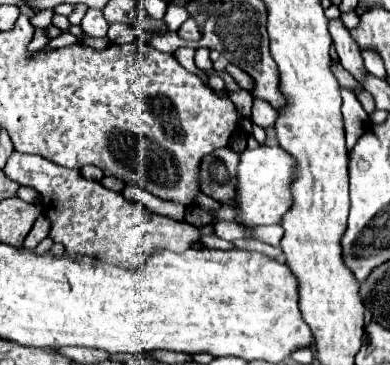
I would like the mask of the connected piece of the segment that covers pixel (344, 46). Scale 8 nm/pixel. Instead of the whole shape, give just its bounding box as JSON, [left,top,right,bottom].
[329,18,367,84]

